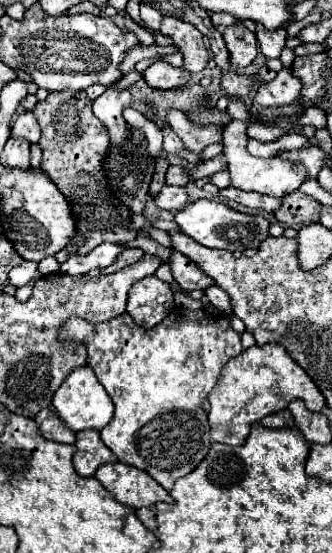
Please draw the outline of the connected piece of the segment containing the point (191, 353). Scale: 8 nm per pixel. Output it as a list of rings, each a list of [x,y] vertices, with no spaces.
[[[179,306],[173,308],[161,324],[149,330],[137,326],[129,314],[117,316],[111,322],[103,324],[91,324],[81,318],[69,318],[61,330],[61,338],[75,338],[87,344],[87,364],[93,368],[95,376],[99,378],[99,382],[115,404],[115,414],[111,422],[101,430],[101,438],[119,462],[145,470],[165,490],[171,490],[177,478],[197,468],[197,464],[207,456],[211,448],[207,424],[207,394],[213,390],[227,360],[241,354],[243,350],[241,336],[231,328],[227,316],[213,318],[205,310],[187,310]]]

